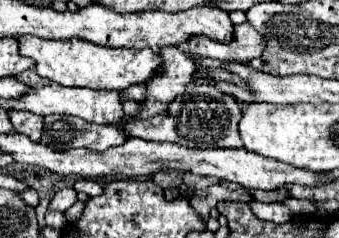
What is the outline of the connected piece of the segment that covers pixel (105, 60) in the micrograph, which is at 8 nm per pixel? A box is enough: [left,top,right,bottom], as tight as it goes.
[20,36,162,92]

